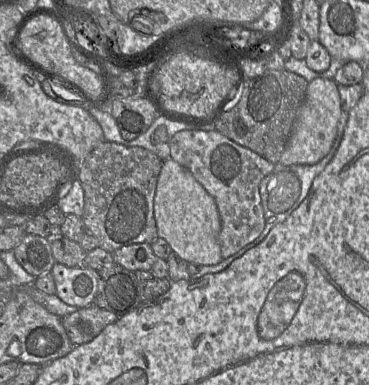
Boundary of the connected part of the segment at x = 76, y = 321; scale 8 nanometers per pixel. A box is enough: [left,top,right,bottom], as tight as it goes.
[60,304,118,346]

